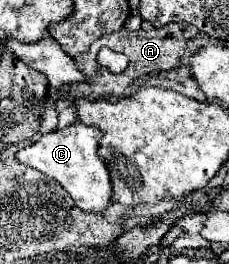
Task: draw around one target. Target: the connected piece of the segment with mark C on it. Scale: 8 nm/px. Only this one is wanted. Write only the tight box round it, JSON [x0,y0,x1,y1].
[16,122,112,212]

